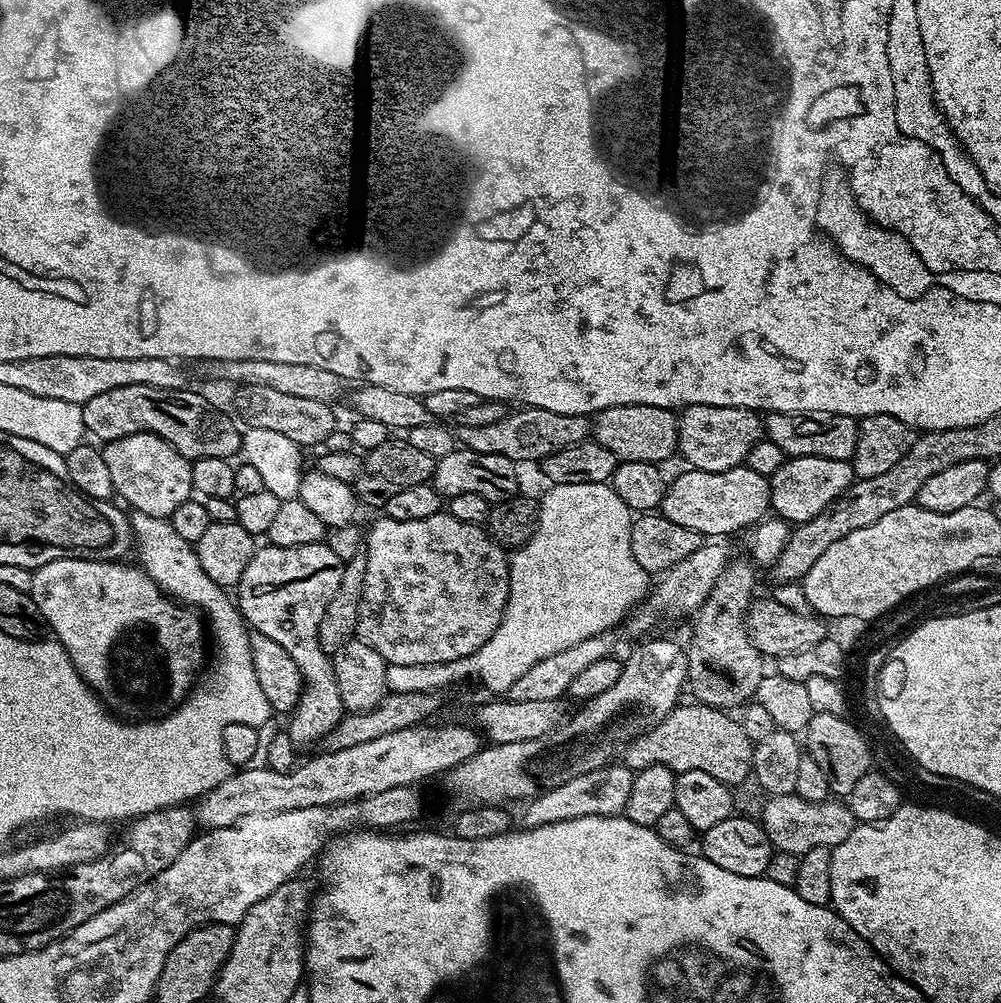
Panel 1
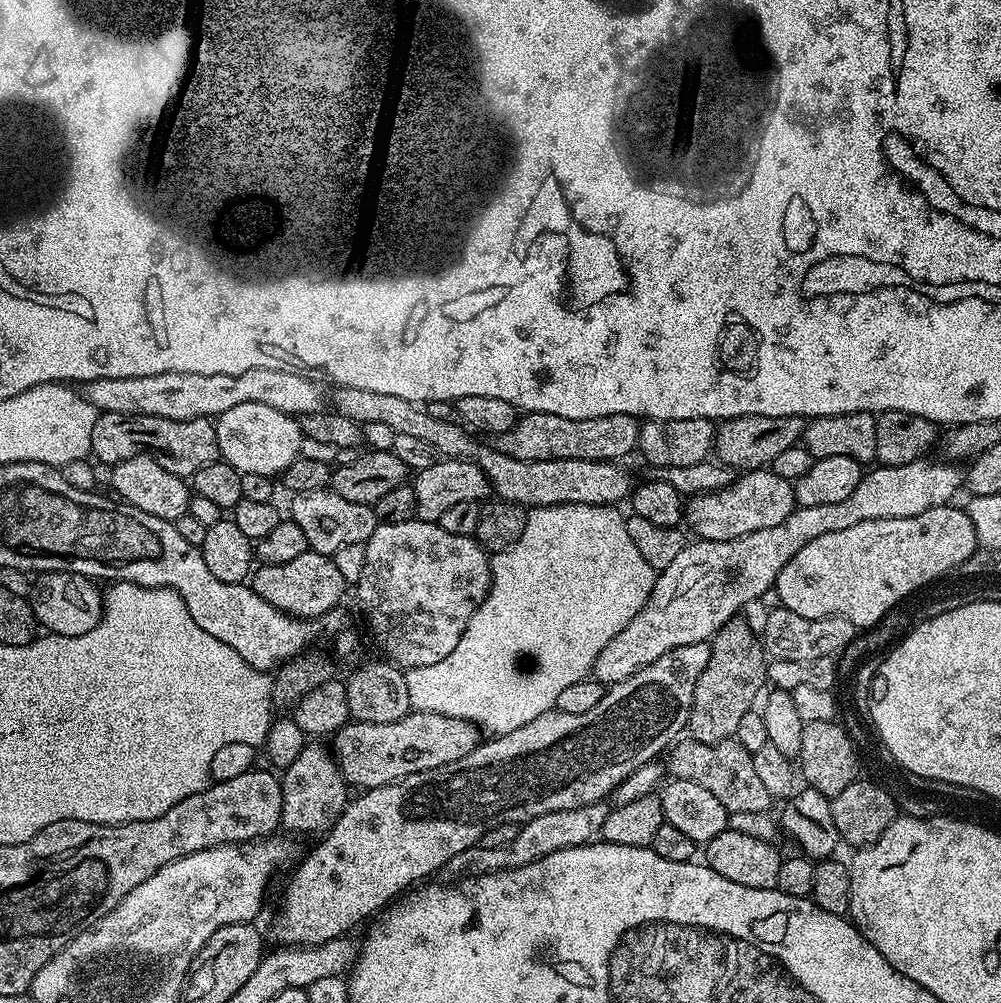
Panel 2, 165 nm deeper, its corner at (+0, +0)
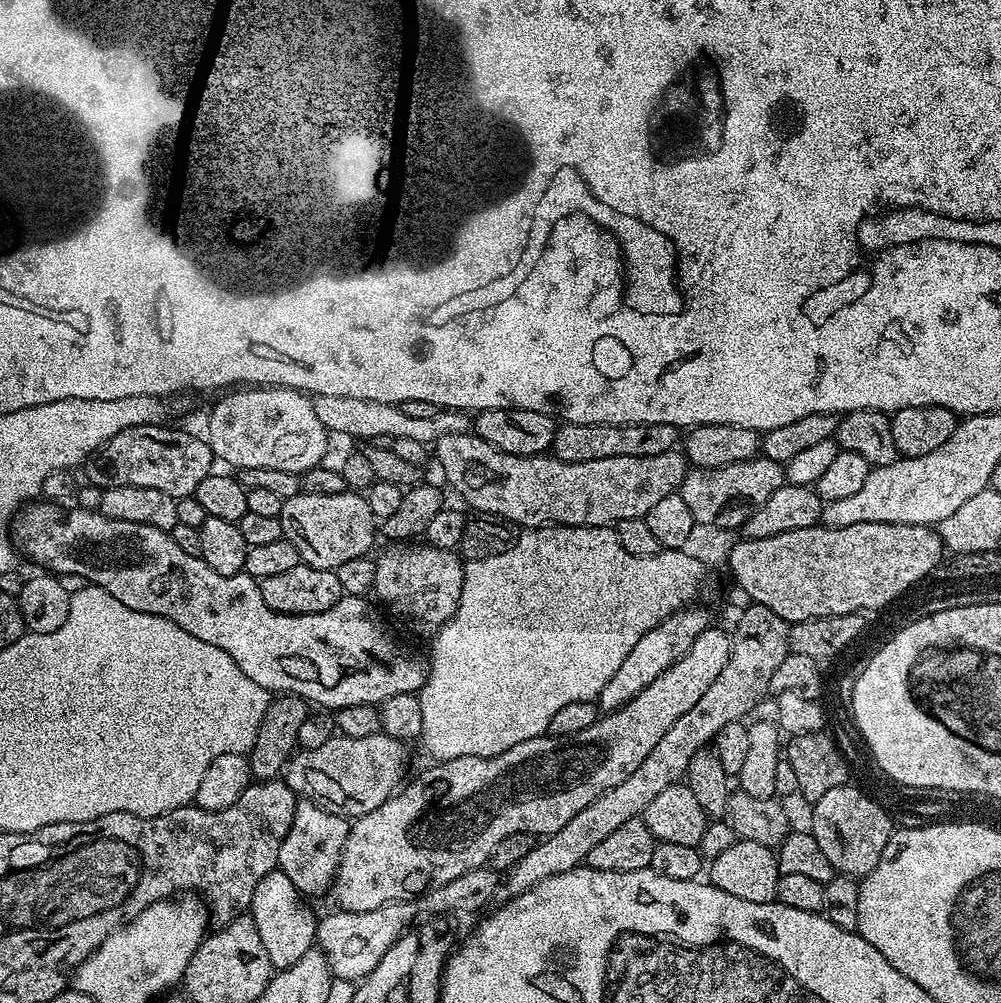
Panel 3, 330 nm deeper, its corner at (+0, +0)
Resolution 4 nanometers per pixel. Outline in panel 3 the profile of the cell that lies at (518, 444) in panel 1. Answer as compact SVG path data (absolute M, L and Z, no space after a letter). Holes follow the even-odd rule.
M561 423L554 434L550 452L562 462L594 462L598 458L646 458L673 451L681 436L681 429L672 424Z

